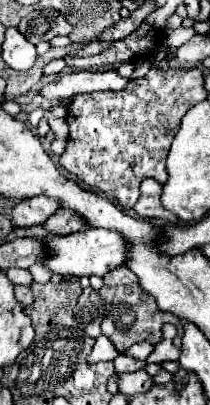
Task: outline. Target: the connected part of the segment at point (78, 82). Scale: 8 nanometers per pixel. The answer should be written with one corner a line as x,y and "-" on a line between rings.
77,70
61,78
55,78
53,82
45,84
39,92
49,100
57,100
57,98
71,98
75,94
97,92
97,90
123,90
125,86
127,86
127,78
119,76
117,70
107,70
107,72

